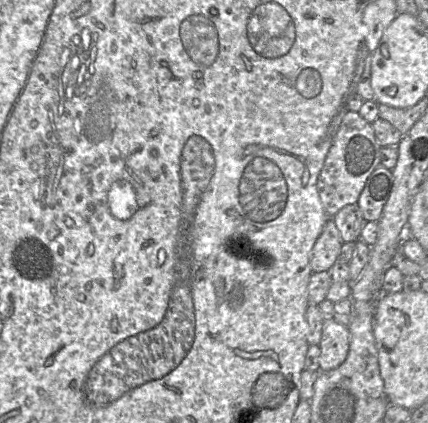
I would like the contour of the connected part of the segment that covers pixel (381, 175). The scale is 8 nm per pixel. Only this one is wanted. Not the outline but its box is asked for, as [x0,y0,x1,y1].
[357,165,393,222]

